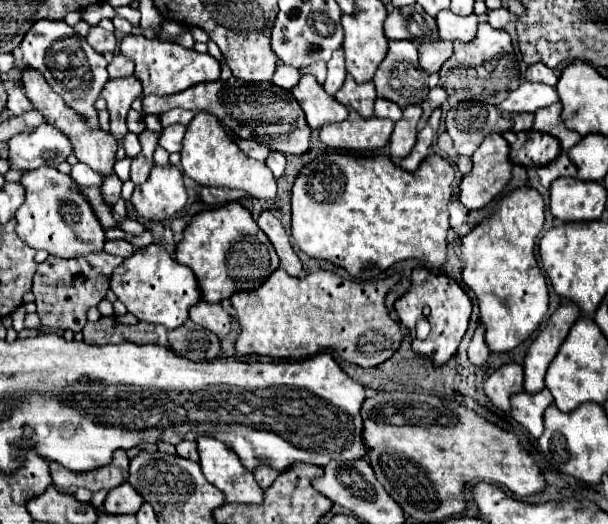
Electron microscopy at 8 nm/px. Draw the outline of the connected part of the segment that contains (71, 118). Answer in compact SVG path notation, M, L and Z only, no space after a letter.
M24 67L22 69L22 87L26 91L26 97L32 101L34 109L42 111L48 117L48 123L54 125L54 127L58 127L72 141L74 155L78 157L80 163L86 163L88 167L92 167L100 175L112 173L112 167L116 163L114 155L116 155L118 143L116 143L116 139L108 131L104 131L104 129L92 129L82 113L78 113L76 109L68 107L64 103L64 99L58 93L54 93L54 89L48 85L48 81L44 79L44 75L40 71L36 71L32 67Z

